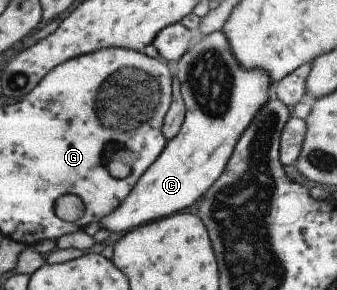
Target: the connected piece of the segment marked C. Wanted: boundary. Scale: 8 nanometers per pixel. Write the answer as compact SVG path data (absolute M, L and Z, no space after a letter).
M221 30L207 35L197 35L197 42L188 46L176 61L176 79L179 94L184 102L183 122L177 134L165 143L161 154L139 177L131 192L113 212L99 220L101 228L109 232L115 232L115 234L127 232L146 222L172 215L173 212L179 212L183 208L189 208L219 178L233 152L237 139L249 126L253 115L272 95L269 75L263 69L244 69L233 56L229 43Z

